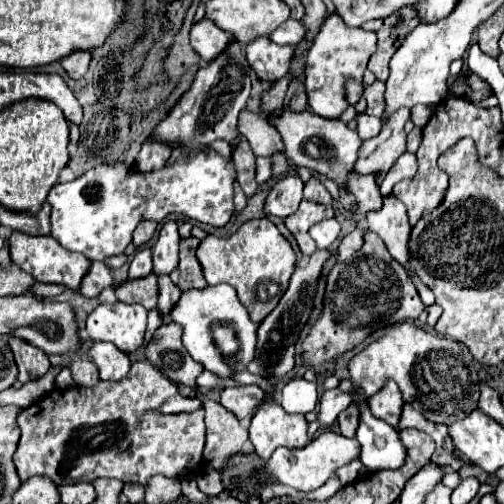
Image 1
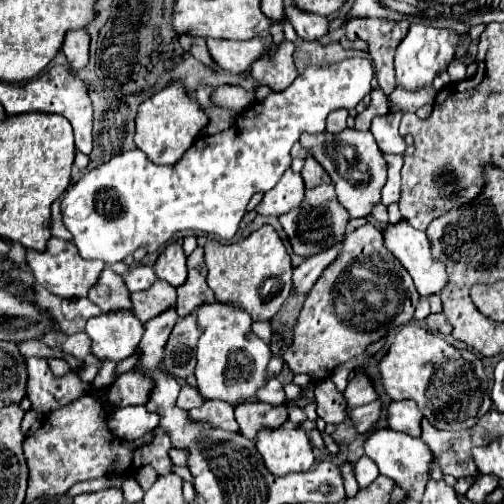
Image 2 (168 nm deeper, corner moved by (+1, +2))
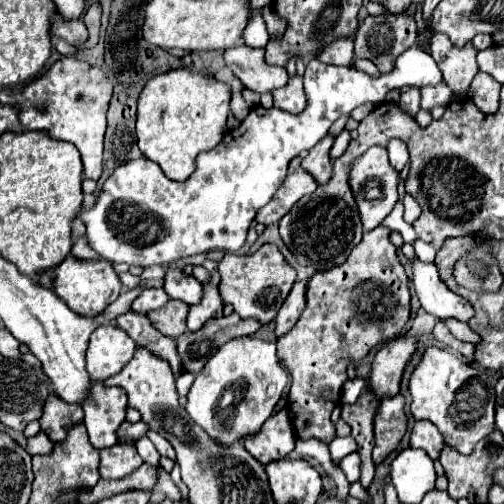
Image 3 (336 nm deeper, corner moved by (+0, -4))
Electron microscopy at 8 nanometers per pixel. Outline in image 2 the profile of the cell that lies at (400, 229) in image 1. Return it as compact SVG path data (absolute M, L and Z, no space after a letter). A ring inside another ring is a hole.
M405 220L399 224L389 224L385 230L385 246L403 264L403 268L411 274L415 288L421 296L433 296L433 294L443 292L443 288L447 286L447 280L449 280L447 270L445 270L445 262L439 262L433 258L431 242L425 232L413 230L413 226L409 226Z

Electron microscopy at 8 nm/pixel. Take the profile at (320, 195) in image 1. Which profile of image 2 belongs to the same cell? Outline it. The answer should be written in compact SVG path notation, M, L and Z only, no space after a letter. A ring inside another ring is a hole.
M311 154L305 158L305 166L303 166L303 170L301 170L301 176L303 176L307 188L313 188L313 186L329 184L329 182L331 182L331 178L329 178L329 174L325 172L325 168L323 168Z

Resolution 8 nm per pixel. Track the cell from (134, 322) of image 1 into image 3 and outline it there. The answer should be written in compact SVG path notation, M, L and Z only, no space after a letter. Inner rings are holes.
M98 326L88 344L86 352L86 372L94 382L104 382L106 378L118 374L134 356L136 344L118 326Z

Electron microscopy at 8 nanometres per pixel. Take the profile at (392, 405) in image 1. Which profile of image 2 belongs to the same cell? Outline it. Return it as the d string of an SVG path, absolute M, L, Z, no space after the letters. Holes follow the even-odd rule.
M401 400L389 404L389 426L397 432L405 432L409 436L421 436L421 420L423 412L417 408L413 400Z

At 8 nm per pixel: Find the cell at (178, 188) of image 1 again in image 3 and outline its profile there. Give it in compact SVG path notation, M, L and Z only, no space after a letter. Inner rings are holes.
M416 46L402 52L396 60L394 72L384 76L370 76L362 70L350 68L350 66L332 66L324 64L320 60L310 60L304 70L304 92L306 92L306 108L300 114L282 112L280 108L264 108L256 106L250 110L246 120L236 128L230 130L222 144L212 148L210 152L202 152L196 160L194 174L184 182L174 182L164 176L160 166L148 158L130 160L122 166L118 166L108 180L104 182L104 188L100 196L96 198L96 204L92 208L82 208L78 212L78 218L86 224L86 238L90 248L108 262L124 262L130 266L152 266L152 264L170 264L182 256L192 256L208 250L226 250L226 252L238 252L248 234L248 226L254 220L256 212L270 202L276 188L282 186L288 164L292 158L296 158L302 150L310 150L314 144L318 144L326 134L328 128L340 118L348 116L354 108L366 104L366 102L382 102L386 92L392 88L402 86L434 86L442 82L442 72L438 64L434 64L434 58Z

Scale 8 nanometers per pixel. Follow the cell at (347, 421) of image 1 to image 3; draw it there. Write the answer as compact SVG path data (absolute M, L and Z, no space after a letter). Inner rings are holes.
M400 394L380 400L380 406L374 416L374 450L372 460L382 462L400 442L406 432L406 414L404 398Z

